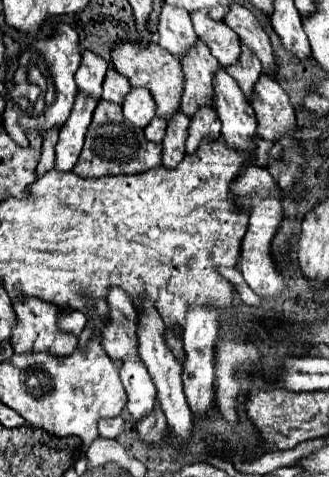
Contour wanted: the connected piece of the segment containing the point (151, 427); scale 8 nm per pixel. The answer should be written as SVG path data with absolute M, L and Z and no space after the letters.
M155 399L155 407L149 415L145 415L147 419L141 419L137 423L137 433L139 437L145 441L145 443L163 443L163 431L167 427L167 421L165 421L165 415L161 411L161 405L159 401Z

